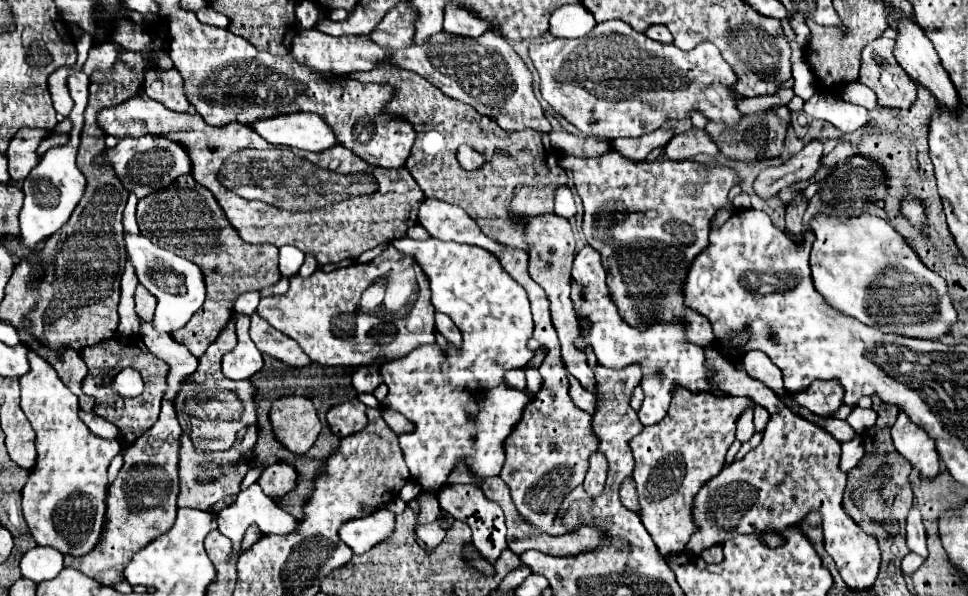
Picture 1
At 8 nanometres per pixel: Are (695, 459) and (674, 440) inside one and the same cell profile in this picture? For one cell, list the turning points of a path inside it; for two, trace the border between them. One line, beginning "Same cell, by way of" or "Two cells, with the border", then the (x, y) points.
Same cell, by way of (685, 448)

